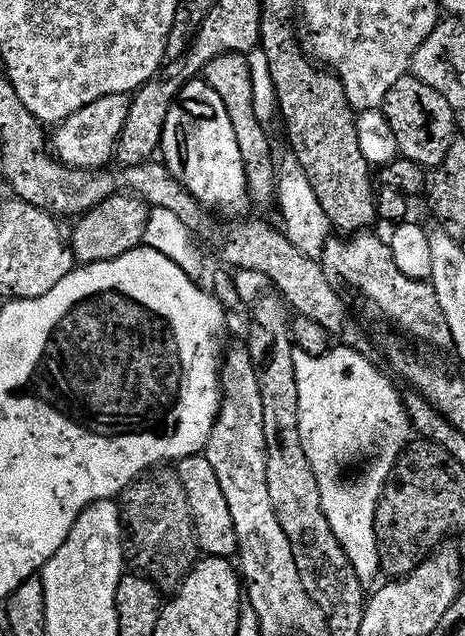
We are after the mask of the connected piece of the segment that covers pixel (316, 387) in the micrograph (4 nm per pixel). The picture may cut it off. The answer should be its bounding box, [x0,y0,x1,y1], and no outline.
[292,344,413,588]

